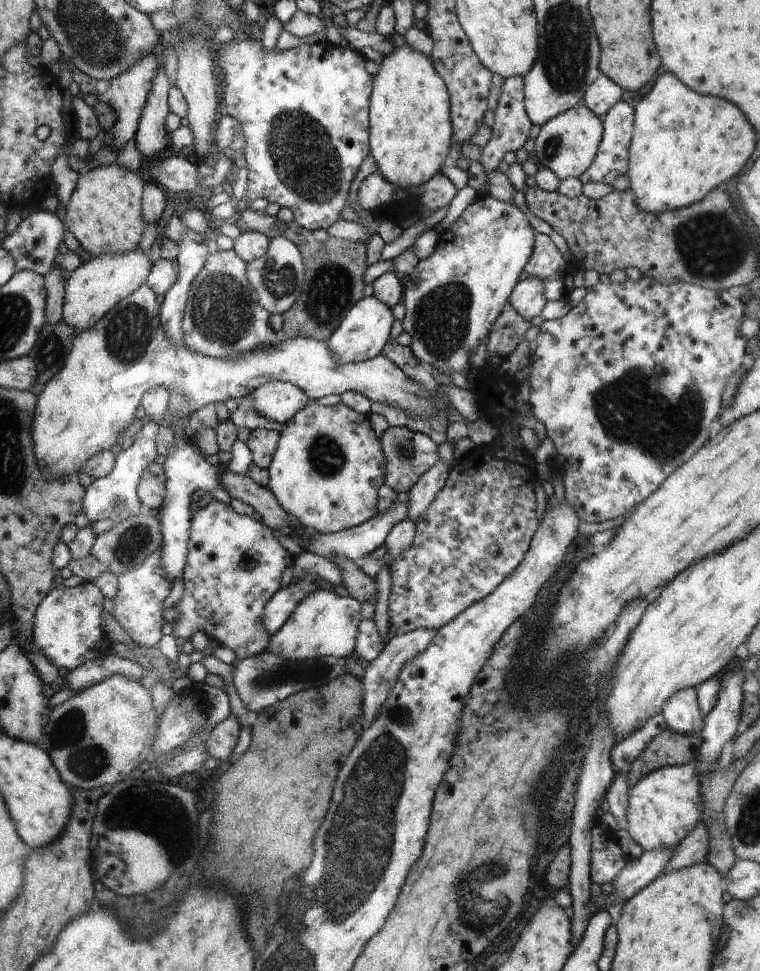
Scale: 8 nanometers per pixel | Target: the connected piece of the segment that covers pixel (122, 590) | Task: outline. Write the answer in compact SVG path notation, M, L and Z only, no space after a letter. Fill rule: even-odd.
M160 548L152 554L146 556L146 560L130 572L122 572L116 575L118 582L118 592L112 598L112 616L140 647L157 648L160 644L160 628L162 628L162 600L168 596L168 584L166 574L162 572Z

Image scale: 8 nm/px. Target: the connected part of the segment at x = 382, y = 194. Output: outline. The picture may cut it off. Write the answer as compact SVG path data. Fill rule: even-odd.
M376 171L362 181L357 196L357 204L364 210L374 212L378 202L380 202L380 206L386 204L388 196L394 190L398 192L400 188L392 181L386 181L386 178L379 171Z

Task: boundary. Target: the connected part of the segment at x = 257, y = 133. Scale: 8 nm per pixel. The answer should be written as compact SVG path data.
M241 35L228 44L216 47L219 56L220 71L224 74L226 87L223 89L223 105L224 113L229 115L231 119L238 120L241 130L246 139L246 145L240 153L241 164L248 169L248 186L246 188L246 196L242 199L246 204L246 209L257 198L266 198L268 203L278 204L280 207L286 207L294 214L294 222L301 225L302 228L308 229L315 234L317 230L333 227L340 220L340 212L346 206L348 200L348 192L350 192L350 184L355 180L354 174L358 172L360 164L364 162L364 158L368 156L368 150L372 146L368 146L368 100L373 92L372 84L376 81L374 77L364 68L364 58L358 54L358 51L352 51L350 48L340 48L328 41L322 41L318 44L299 45L297 48L288 50L278 50L278 48L264 48L260 39L251 39L248 35Z

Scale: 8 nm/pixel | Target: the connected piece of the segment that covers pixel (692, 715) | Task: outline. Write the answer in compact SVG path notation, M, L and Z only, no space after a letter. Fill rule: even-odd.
M684 688L674 692L662 704L659 712L667 727L681 734L701 734L704 729L705 716L702 716L697 702L697 690Z

